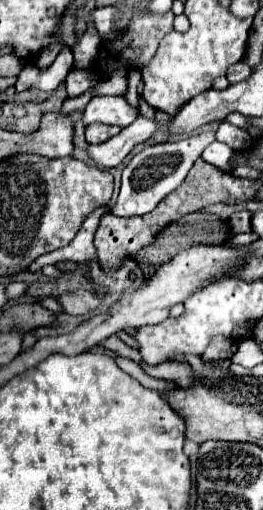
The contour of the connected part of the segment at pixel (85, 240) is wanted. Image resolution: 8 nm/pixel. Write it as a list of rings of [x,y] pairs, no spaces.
[[[100,208],[98,212],[94,212],[92,216],[88,216],[88,220],[84,220],[80,232],[74,236],[74,240],[60,248],[60,250],[54,250],[50,254],[42,254],[38,256],[30,266],[28,270],[40,270],[44,264],[56,264],[56,262],[62,262],[62,260],[72,260],[72,262],[90,262],[94,256],[96,256],[96,248],[92,244],[94,240],[94,232],[98,228],[98,222],[100,222],[100,216],[106,212],[106,208]]]

